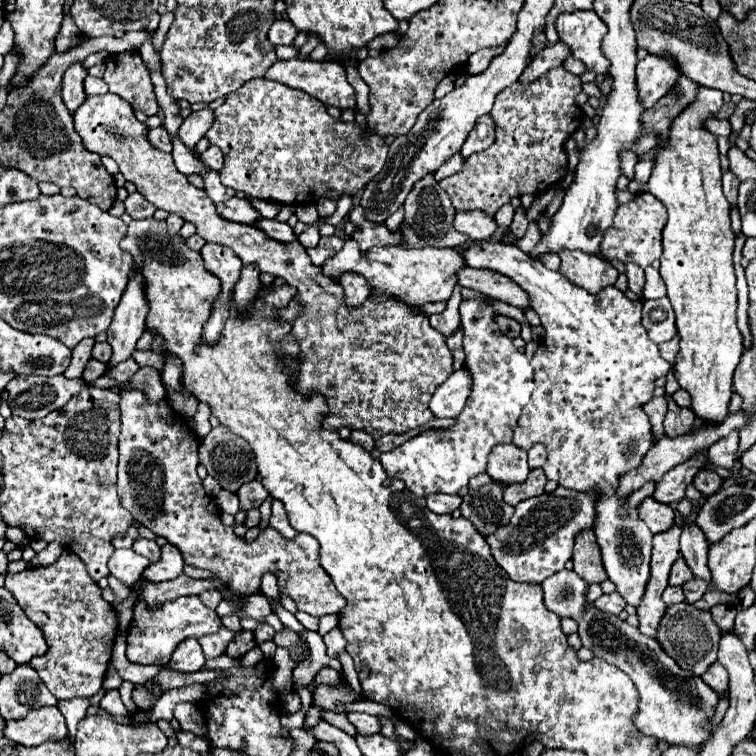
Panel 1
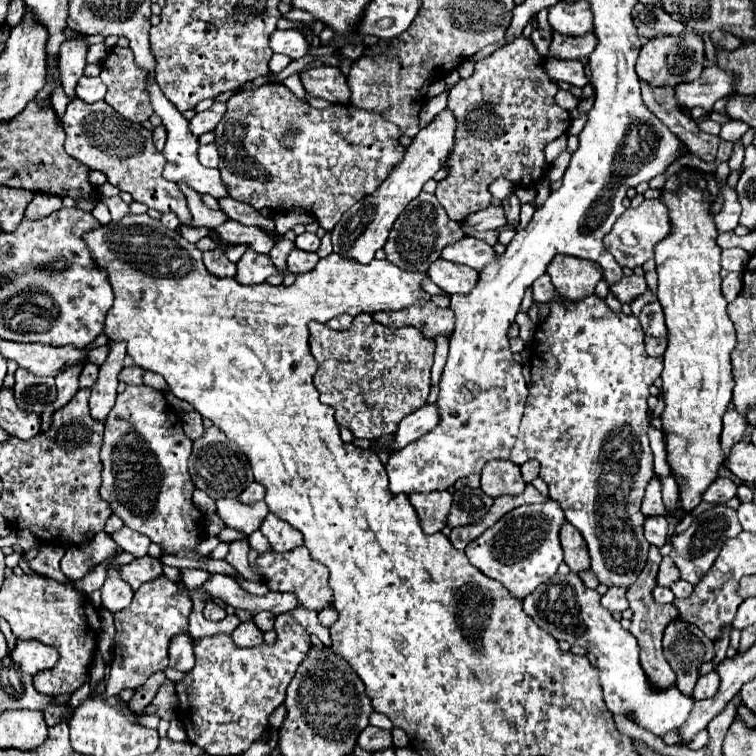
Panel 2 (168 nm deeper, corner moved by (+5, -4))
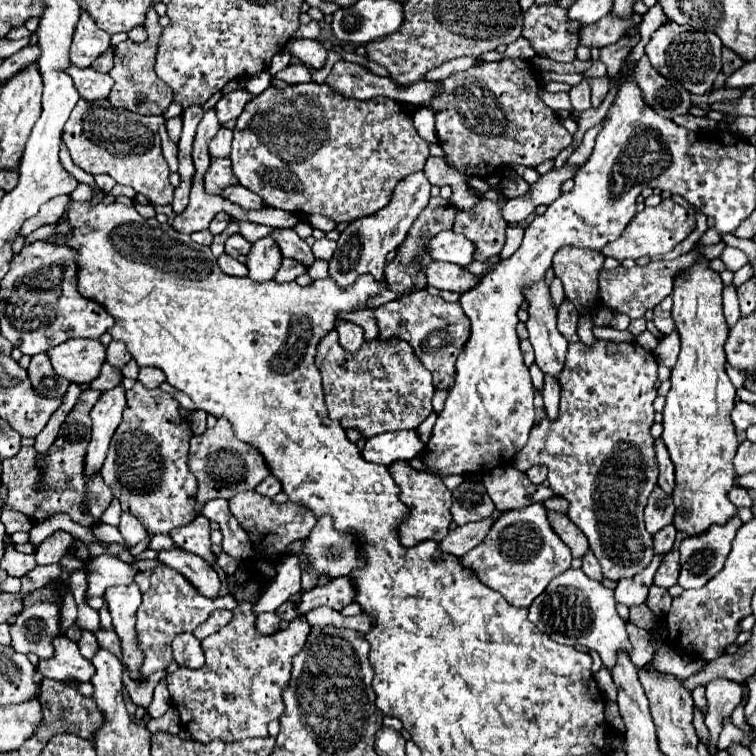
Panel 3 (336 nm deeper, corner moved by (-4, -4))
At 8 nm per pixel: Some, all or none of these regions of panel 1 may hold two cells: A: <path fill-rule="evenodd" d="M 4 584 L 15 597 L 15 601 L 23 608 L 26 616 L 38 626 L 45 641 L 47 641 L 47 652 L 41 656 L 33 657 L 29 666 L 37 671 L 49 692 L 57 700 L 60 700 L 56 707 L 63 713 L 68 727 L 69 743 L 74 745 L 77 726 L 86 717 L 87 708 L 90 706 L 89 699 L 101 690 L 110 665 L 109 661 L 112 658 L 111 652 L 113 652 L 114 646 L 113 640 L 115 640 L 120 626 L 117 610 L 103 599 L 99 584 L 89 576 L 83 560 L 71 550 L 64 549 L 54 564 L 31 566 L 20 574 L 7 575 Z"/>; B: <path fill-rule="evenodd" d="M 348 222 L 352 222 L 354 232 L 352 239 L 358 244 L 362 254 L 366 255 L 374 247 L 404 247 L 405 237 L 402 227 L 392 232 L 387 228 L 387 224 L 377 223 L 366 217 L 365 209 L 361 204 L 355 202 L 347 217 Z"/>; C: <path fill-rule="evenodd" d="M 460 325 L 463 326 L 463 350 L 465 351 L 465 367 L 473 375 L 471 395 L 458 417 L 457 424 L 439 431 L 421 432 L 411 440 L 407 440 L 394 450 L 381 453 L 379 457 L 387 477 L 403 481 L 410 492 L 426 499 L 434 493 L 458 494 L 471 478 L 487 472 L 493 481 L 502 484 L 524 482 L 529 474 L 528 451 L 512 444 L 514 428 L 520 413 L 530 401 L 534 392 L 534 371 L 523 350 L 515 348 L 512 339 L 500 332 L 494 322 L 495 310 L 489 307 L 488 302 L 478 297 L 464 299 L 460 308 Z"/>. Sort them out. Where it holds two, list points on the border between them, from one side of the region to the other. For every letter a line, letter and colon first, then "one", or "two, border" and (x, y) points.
A: two, border (88, 699), (86, 697), (73, 697), (60, 701)
B: one
C: two, border (511, 443), (498, 443), (488, 453), (486, 471)

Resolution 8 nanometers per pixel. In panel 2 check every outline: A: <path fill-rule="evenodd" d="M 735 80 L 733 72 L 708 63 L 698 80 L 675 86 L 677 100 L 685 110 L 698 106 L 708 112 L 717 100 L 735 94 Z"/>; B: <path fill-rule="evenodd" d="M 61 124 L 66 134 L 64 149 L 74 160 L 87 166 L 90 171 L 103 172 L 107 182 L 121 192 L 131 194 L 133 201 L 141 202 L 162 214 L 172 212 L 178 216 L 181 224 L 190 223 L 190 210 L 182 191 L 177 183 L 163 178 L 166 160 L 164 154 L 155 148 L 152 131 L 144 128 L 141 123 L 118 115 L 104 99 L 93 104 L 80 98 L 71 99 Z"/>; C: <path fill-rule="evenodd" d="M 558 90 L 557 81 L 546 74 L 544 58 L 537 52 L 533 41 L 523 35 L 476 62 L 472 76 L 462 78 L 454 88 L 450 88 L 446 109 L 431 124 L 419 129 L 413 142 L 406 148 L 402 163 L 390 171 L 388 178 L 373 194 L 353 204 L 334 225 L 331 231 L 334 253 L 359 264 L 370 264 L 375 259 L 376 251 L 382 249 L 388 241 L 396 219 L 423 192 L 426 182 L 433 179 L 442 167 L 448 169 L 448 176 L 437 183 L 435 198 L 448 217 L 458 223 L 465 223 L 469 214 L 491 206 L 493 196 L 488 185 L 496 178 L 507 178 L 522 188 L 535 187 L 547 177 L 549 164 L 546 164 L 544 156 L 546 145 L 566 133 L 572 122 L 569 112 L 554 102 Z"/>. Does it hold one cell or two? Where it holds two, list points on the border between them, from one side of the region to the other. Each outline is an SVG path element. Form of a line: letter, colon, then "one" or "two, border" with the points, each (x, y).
A: one
B: one
C: two, border (446, 109), (453, 115), (455, 127), (453, 144), (442, 162), (443, 166)

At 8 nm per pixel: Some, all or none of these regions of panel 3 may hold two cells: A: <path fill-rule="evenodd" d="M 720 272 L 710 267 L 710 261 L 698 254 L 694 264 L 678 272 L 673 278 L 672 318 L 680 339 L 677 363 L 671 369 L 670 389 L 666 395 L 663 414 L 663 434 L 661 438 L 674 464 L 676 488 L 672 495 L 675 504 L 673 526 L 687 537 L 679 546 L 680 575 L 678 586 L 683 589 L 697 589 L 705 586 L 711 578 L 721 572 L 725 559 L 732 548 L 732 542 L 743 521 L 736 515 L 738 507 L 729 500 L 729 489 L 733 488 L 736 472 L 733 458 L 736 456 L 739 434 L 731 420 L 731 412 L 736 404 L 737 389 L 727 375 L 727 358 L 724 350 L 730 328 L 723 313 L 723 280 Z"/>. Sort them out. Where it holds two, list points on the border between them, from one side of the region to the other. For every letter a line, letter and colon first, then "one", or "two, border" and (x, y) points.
A: two, border (736, 515), (732, 515), (723, 523), (712, 524), (698, 534), (687, 535)

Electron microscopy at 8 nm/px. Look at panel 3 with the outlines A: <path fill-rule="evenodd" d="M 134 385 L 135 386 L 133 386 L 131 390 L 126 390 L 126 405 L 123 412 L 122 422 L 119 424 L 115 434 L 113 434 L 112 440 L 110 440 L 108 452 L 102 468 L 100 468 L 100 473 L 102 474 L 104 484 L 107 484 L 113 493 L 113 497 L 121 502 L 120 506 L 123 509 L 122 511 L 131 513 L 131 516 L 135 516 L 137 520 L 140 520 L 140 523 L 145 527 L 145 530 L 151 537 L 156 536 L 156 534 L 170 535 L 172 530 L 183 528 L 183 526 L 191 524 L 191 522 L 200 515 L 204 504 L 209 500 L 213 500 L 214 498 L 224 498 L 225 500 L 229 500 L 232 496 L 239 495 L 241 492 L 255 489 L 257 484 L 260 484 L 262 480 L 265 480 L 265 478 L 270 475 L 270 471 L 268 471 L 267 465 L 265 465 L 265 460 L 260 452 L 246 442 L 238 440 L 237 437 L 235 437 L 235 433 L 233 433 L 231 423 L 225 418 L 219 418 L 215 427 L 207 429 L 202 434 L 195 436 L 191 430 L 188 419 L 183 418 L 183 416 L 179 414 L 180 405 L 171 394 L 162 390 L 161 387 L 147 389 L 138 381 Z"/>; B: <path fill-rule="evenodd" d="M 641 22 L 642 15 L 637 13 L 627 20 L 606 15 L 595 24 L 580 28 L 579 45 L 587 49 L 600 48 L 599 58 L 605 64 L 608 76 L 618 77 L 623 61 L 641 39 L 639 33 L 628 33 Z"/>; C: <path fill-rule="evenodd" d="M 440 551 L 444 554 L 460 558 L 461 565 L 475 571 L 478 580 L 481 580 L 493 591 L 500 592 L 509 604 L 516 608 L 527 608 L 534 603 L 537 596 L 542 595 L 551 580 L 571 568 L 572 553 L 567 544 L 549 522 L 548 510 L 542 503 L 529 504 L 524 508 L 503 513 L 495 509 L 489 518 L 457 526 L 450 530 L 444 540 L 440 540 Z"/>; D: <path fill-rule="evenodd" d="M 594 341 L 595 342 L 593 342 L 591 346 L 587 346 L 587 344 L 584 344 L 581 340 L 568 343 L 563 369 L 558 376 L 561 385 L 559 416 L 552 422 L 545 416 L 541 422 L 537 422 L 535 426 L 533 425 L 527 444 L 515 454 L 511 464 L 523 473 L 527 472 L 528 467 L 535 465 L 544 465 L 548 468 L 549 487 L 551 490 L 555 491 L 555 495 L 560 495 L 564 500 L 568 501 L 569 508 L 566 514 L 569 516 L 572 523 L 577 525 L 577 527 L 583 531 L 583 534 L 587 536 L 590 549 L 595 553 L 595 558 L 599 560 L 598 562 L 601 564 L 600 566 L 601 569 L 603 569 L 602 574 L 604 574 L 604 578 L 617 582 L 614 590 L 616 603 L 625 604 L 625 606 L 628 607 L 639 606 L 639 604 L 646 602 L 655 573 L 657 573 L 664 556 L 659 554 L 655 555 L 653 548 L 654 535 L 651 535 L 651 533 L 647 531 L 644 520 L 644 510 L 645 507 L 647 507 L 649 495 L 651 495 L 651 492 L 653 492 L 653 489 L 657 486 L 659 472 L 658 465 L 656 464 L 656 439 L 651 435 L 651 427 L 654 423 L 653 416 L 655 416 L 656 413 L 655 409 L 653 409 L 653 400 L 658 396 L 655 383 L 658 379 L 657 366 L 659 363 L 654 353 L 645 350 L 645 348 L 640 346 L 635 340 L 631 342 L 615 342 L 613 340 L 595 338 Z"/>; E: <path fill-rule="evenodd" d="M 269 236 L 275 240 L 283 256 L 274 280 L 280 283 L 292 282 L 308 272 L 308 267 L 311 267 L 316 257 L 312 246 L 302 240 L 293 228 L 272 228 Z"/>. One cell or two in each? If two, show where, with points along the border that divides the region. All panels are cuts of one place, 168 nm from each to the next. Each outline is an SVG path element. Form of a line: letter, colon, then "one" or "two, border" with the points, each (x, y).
A: two, border (193, 434), (189, 440), (187, 464), (197, 483), (194, 510), (198, 514)
B: two, border (627, 35), (624, 34), (613, 43), (600, 48)
C: two, border (504, 513), (492, 524), (486, 536), (460, 558)
D: two, border (655, 555), (636, 575), (621, 578), (617, 582)
E: two, border (283, 257), (294, 258), (307, 267)

